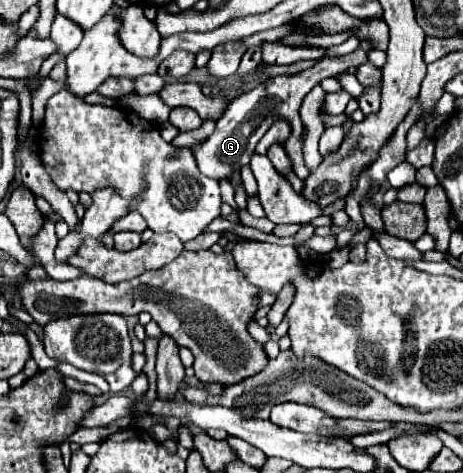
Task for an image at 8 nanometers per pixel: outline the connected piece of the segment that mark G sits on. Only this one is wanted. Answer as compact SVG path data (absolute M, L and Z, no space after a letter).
M363 38L359 40L359 48L347 56L341 58L323 58L319 64L315 64L309 70L303 70L299 74L291 74L291 76L275 76L265 80L263 84L255 86L253 90L237 96L235 100L231 100L231 104L227 106L227 110L223 112L223 116L217 120L217 128L215 132L201 142L199 146L193 148L193 154L197 158L197 166L201 170L201 174L221 180L221 178L229 178L235 170L239 172L241 166L245 166L251 158L251 154L255 152L257 142L261 140L261 136L279 120L287 120L292 126L292 133L285 143L284 149L290 158L295 174L305 180L310 171L307 169L302 153L301 142L301 118L299 118L299 108L303 98L311 92L313 86L317 86L323 78L329 78L337 72L345 72L349 66L361 66L369 60L369 52L373 50L373 42Z

